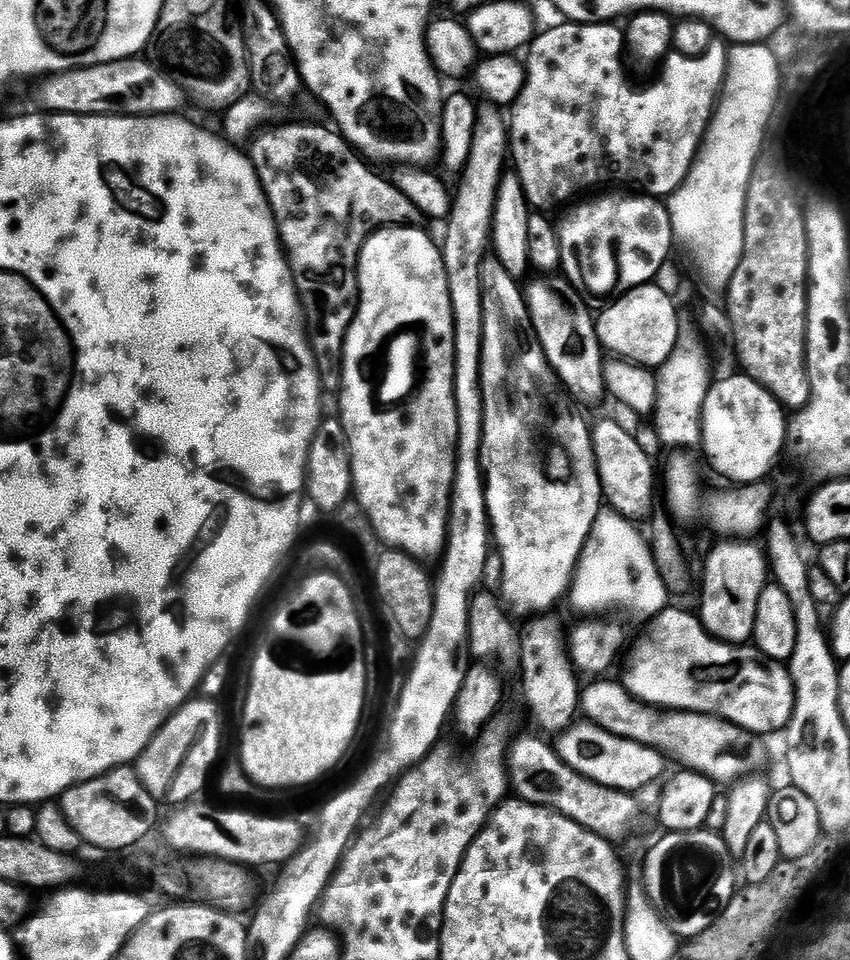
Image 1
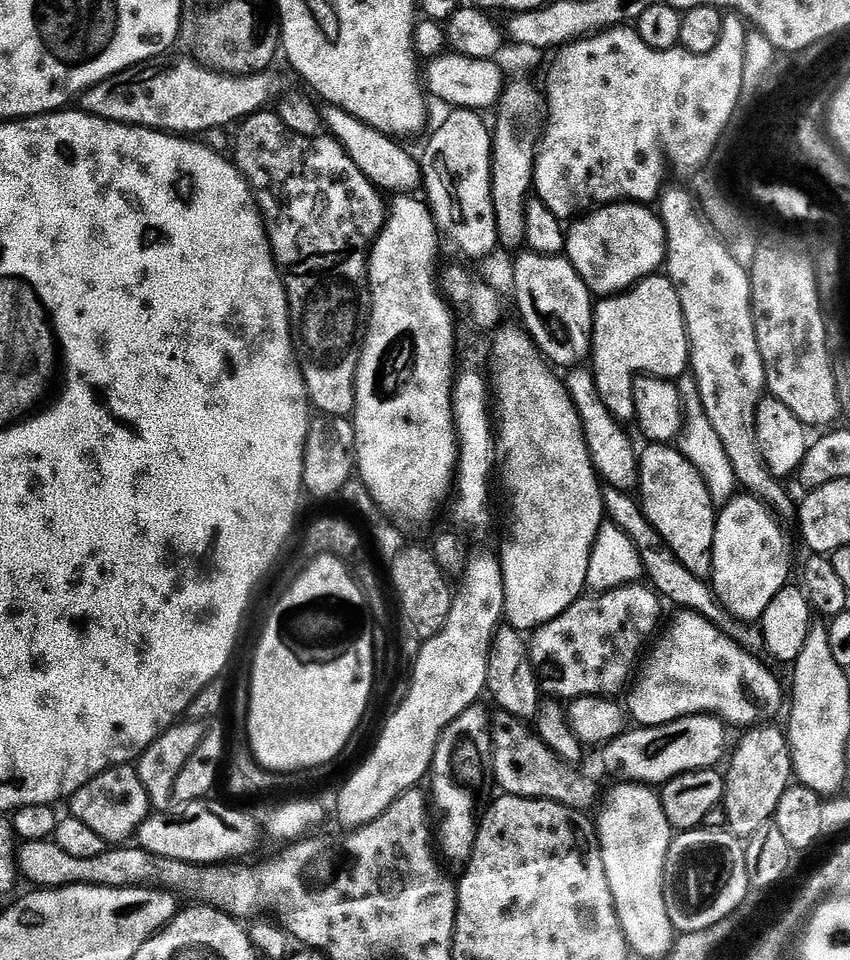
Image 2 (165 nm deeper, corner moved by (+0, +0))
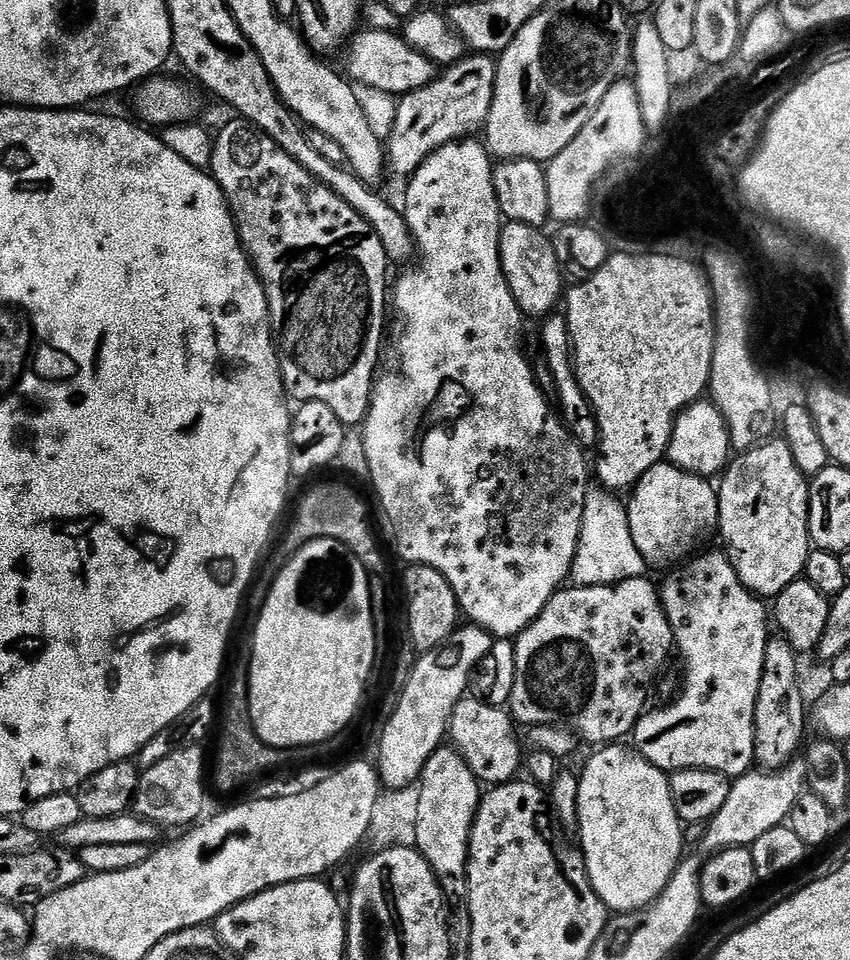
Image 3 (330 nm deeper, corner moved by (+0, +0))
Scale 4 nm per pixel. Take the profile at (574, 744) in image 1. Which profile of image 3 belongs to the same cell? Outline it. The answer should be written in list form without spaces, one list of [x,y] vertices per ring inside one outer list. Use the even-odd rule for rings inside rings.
[[[708,552],[705,556],[697,555],[695,558],[689,559],[665,584],[660,588],[660,600],[664,604],[664,613],[668,619],[668,625],[672,628],[672,640],[680,647],[680,656],[688,663],[688,681],[684,684],[684,696],[680,696],[673,702],[669,708],[660,708],[657,712],[649,711],[640,717],[635,728],[630,733],[631,743],[634,745],[635,751],[640,753],[643,760],[650,761],[655,768],[660,768],[666,774],[673,772],[681,772],[684,768],[708,768],[712,772],[722,772],[729,778],[735,778],[745,775],[753,767],[756,755],[754,754],[754,710],[756,709],[756,699],[758,698],[758,682],[762,682],[762,666],[764,665],[764,655],[766,654],[766,646],[770,639],[770,631],[764,623],[769,623],[770,616],[764,613],[763,599],[757,598],[753,593],[749,592],[744,584],[738,578],[738,574],[734,570],[732,561],[727,555],[716,552]]]

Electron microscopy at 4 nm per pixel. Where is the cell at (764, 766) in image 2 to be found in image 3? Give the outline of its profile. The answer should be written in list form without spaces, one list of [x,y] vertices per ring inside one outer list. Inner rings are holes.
[[[776,634],[769,639],[762,666],[762,682],[758,682],[758,698],[754,710],[755,763],[765,773],[775,774],[787,769],[788,764],[801,751],[804,738],[804,704],[806,698],[800,692],[796,661],[798,653]]]

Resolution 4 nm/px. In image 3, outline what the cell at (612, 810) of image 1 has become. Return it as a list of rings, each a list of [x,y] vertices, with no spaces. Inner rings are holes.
[[[465,698],[458,702],[458,706],[454,706],[450,740],[477,781],[495,786],[517,779],[516,771],[522,768],[522,754],[520,758],[520,744],[512,733],[512,724],[514,725],[513,717],[503,707],[485,704],[477,698]]]

